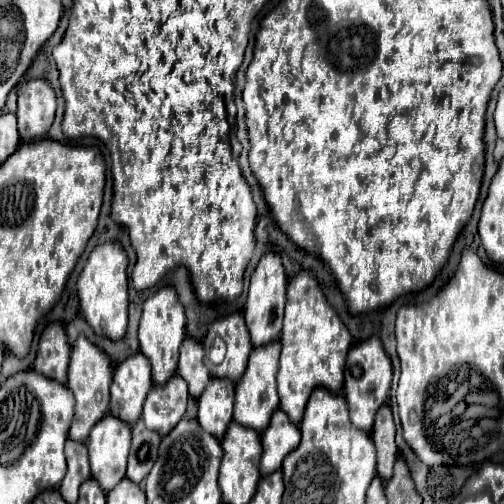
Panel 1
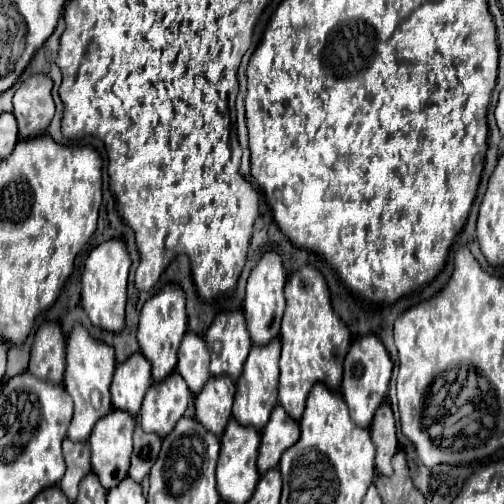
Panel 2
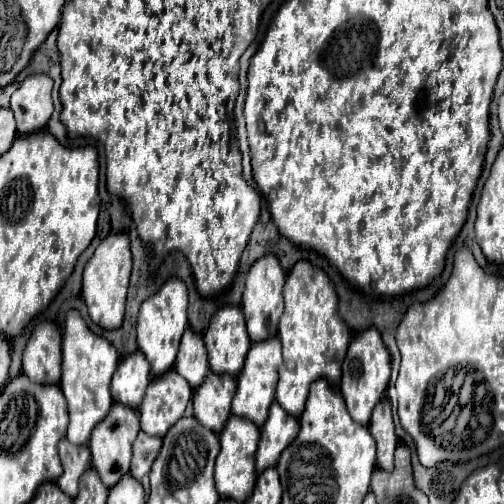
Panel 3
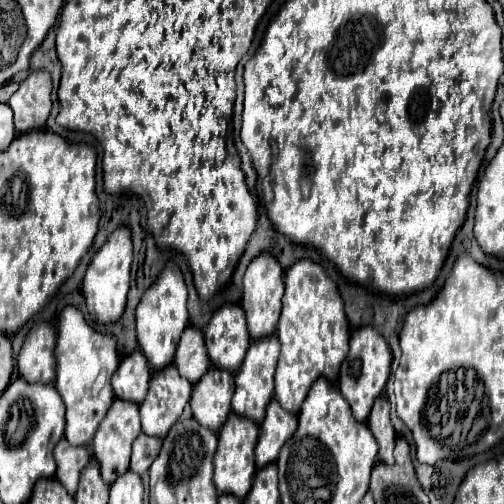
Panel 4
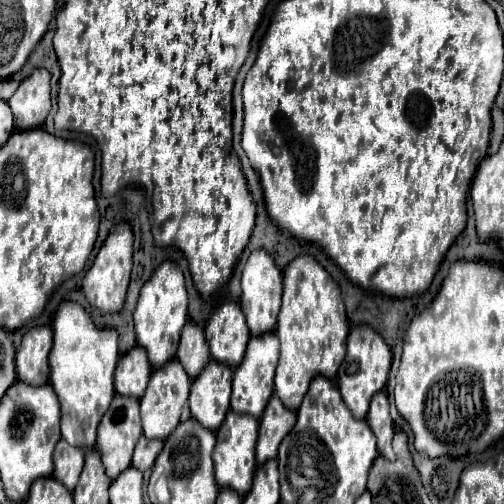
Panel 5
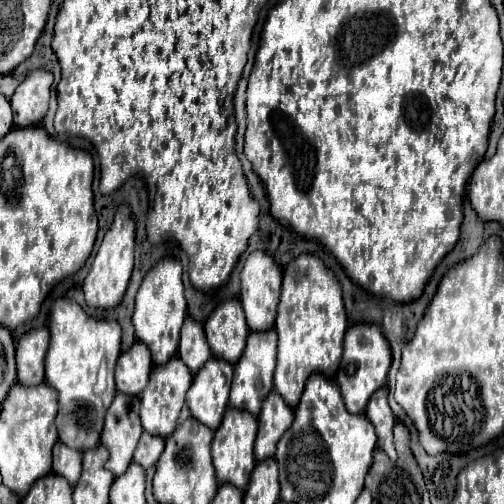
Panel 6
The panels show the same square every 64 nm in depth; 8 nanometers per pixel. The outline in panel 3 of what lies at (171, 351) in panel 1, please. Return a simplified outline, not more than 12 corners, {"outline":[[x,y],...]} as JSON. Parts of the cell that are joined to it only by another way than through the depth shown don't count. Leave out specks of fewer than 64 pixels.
{"outline":[[180,278],[140,306],[138,348],[160,376],[188,328]]}

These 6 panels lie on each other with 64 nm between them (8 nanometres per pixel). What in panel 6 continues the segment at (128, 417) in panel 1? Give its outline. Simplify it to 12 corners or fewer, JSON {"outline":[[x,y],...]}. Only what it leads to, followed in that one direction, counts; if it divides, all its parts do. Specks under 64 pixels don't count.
{"outline":[[140,340],[120,354],[116,388],[138,396],[152,370]]}

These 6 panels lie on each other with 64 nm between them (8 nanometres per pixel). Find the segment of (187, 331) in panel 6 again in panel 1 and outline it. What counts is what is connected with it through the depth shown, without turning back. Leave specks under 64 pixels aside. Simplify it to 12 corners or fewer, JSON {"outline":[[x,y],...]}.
{"outline":[[186,336],[178,376],[198,398],[210,380],[206,350]]}

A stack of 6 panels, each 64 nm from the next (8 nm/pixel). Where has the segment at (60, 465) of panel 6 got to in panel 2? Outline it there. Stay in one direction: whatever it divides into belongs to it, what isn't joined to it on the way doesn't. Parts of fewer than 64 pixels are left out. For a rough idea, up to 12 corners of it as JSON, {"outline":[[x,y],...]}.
{"outline":[[62,442],[66,474],[58,486],[74,502],[92,470],[86,442]]}

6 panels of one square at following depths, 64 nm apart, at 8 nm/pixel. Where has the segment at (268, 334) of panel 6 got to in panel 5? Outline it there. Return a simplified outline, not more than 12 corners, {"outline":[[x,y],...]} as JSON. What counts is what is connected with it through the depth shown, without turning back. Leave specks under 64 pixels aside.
{"outline":[[252,336],[234,370],[234,412],[256,418],[274,392],[278,338]]}

